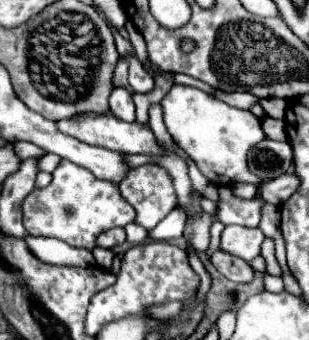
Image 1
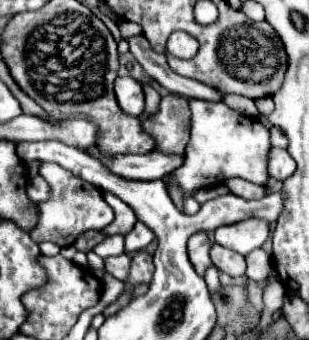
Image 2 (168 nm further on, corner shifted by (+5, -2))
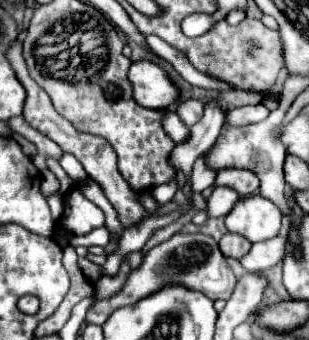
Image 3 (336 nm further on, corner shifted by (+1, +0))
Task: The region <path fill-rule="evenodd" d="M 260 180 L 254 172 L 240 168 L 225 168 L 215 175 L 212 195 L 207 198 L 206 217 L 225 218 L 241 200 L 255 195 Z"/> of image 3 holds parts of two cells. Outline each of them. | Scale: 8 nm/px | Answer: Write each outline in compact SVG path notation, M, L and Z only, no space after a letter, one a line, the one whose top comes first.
M225 168L215 175L214 186L232 188L241 198L255 195L259 190L260 180L254 172L240 168Z
M214 186L212 195L207 198L206 217L208 220L214 218L225 218L241 200L238 192L224 186Z

